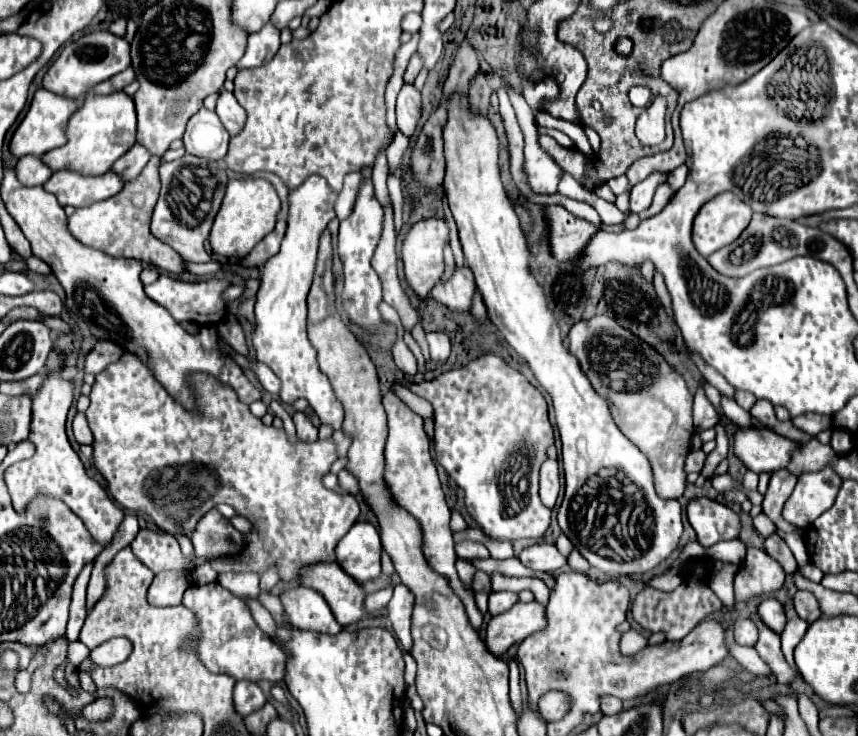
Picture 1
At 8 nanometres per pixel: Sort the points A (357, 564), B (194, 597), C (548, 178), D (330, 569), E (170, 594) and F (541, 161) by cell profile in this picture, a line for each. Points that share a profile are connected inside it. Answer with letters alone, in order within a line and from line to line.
A
B
C F
D
E

